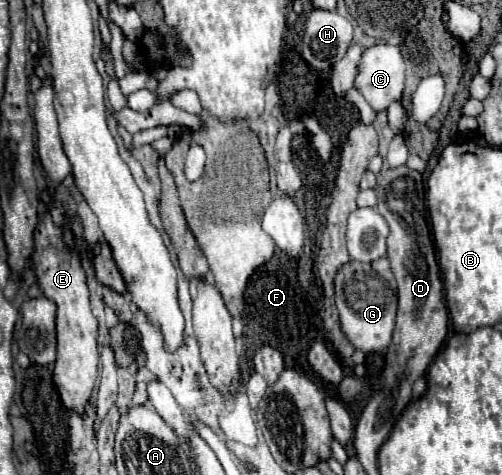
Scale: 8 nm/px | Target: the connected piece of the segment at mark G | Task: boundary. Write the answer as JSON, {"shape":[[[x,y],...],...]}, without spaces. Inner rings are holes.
{"shape":[[[379,257],[371,263],[351,259],[347,265],[339,267],[333,285],[339,323],[343,325],[343,333],[347,333],[347,339],[355,345],[355,349],[361,349],[365,353],[387,349],[391,343],[397,313],[397,283],[389,269],[389,259]]]}

